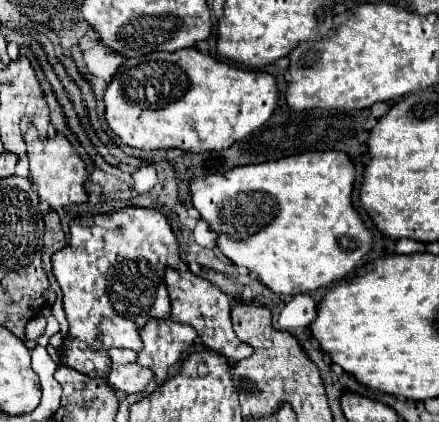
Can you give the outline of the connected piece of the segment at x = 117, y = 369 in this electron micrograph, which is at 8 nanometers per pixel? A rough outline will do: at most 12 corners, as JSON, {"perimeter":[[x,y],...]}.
{"perimeter":[[111,348],[109,384],[139,394],[151,370],[137,366],[137,354]]}

